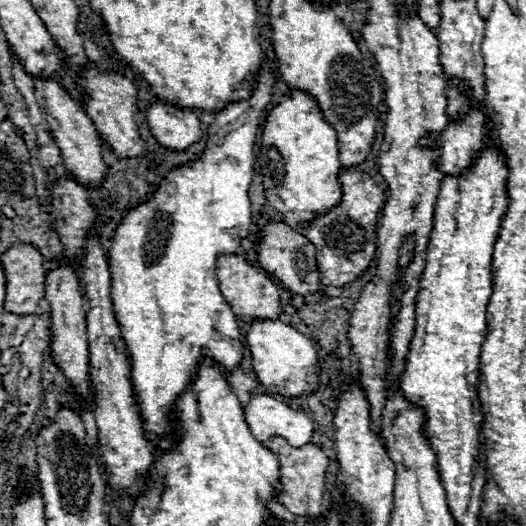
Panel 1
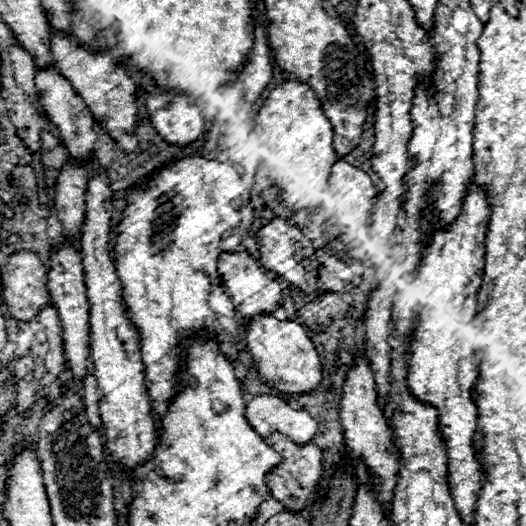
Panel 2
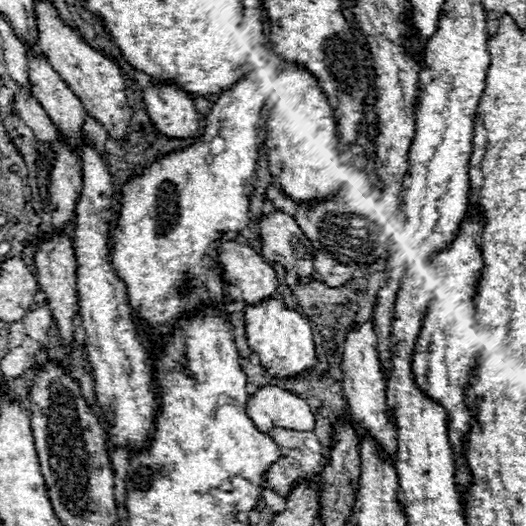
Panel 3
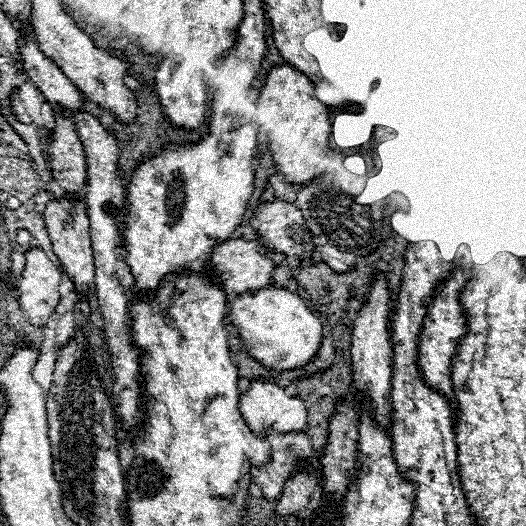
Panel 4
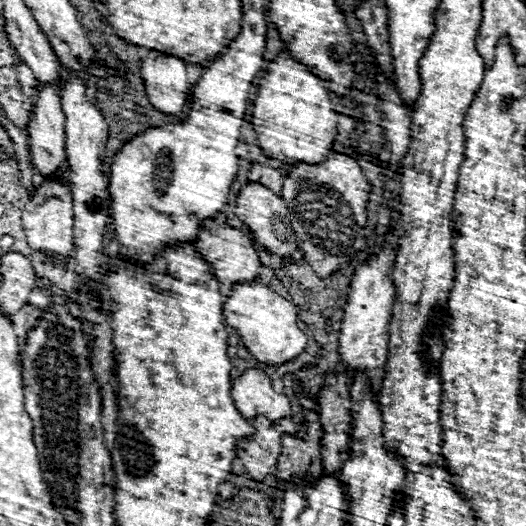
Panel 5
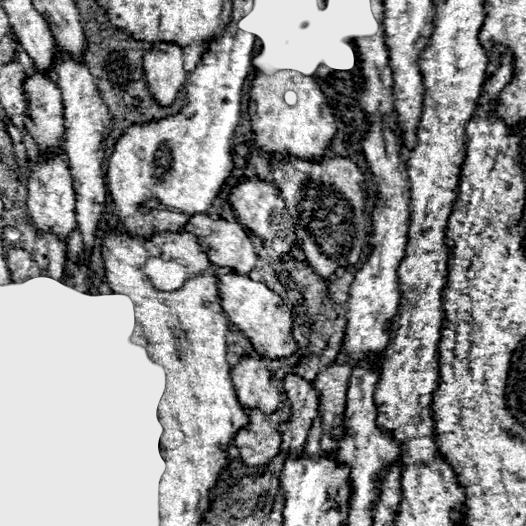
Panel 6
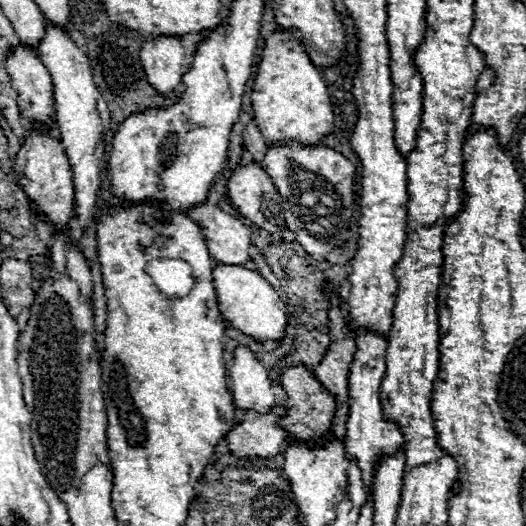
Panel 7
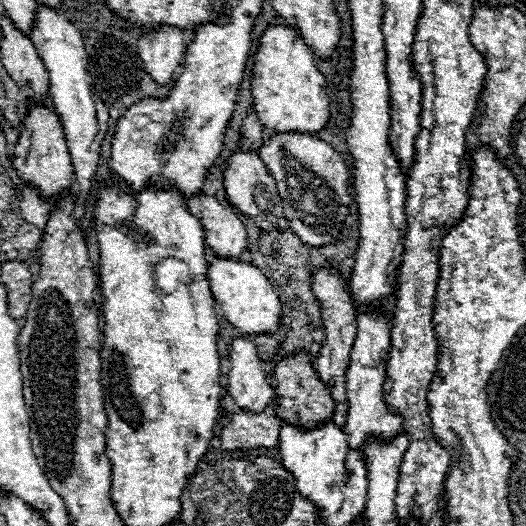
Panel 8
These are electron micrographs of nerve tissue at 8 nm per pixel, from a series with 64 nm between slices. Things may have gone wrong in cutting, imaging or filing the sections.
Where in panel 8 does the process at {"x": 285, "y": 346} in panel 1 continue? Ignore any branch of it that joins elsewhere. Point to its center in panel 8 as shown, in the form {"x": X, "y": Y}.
{"x": 247, "y": 300}

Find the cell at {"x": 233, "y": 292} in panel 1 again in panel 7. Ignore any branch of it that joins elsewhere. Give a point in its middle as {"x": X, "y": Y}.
{"x": 228, "y": 242}

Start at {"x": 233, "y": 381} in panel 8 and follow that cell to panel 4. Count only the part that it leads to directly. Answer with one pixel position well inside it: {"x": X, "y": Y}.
{"x": 264, "y": 405}

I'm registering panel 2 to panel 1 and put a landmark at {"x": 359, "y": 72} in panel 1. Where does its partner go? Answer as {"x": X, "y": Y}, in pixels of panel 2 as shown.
{"x": 354, "y": 68}

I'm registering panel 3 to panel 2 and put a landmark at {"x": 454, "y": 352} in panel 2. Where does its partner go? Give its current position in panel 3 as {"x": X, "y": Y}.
{"x": 458, "y": 359}

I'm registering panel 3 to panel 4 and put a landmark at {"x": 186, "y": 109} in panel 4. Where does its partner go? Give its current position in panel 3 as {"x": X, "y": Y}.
{"x": 174, "y": 113}

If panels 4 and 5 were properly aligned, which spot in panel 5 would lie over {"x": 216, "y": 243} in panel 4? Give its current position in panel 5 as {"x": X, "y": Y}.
{"x": 208, "y": 233}

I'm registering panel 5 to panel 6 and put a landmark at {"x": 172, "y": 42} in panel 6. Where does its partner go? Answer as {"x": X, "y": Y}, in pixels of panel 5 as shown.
{"x": 171, "y": 43}

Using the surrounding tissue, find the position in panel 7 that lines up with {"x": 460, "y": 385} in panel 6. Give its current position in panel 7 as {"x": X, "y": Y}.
{"x": 462, "y": 385}

